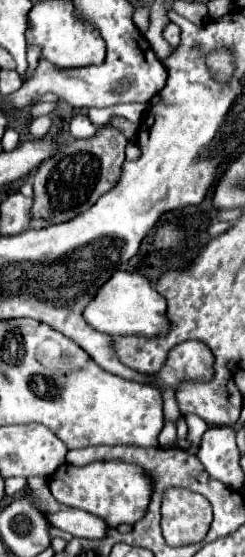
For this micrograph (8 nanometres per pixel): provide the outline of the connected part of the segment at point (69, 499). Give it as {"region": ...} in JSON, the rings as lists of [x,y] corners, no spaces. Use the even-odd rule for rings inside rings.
{"region":[[[99,460],[87,466],[63,464],[55,470],[53,476],[49,476],[47,484],[59,504],[97,514],[113,528],[119,524],[133,526],[139,522],[145,516],[153,494],[151,474],[145,468],[125,460]]]}

